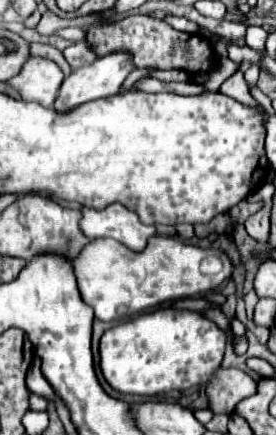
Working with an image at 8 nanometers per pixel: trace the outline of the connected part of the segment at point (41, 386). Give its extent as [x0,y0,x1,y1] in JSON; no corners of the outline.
[26,357,56,399]

